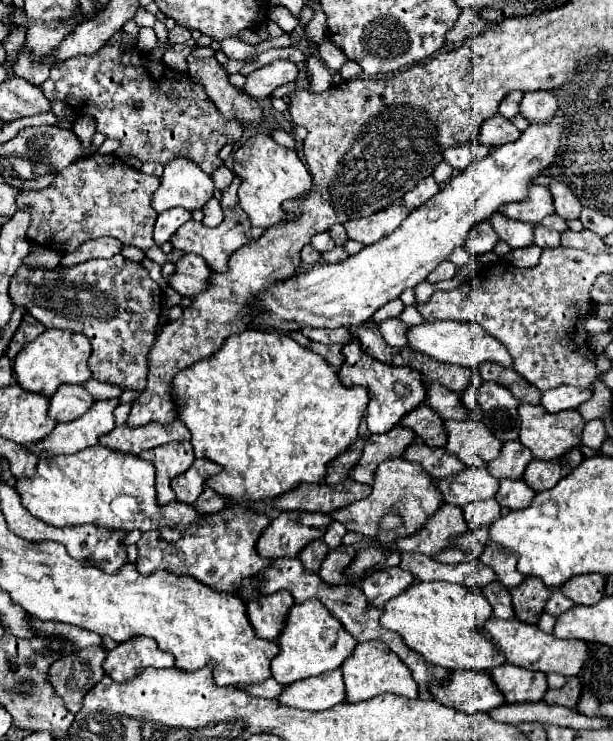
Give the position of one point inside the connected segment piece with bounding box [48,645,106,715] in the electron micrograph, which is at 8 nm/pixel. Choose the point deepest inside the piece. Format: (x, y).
(72, 677)

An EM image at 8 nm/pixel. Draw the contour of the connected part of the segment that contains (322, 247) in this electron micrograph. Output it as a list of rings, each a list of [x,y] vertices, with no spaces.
[[[318,233],[318,235],[314,235],[312,237],[312,241],[310,241],[310,245],[322,255],[324,251],[330,251],[332,247],[334,247],[334,243],[332,243],[332,237],[328,235],[328,233]]]

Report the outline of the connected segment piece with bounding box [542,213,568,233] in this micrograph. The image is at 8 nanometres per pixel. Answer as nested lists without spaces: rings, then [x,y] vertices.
[[[554,213],[554,215],[548,215],[548,217],[542,221],[542,225],[544,225],[544,227],[550,227],[550,229],[554,229],[554,231],[560,231],[560,233],[568,229],[566,221],[564,221],[562,217],[558,217],[556,213]]]

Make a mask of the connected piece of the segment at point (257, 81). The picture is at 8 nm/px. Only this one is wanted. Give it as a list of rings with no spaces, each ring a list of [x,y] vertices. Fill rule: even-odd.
[[[272,61],[246,77],[242,91],[254,99],[266,99],[278,85],[296,81],[298,69],[292,61]]]

